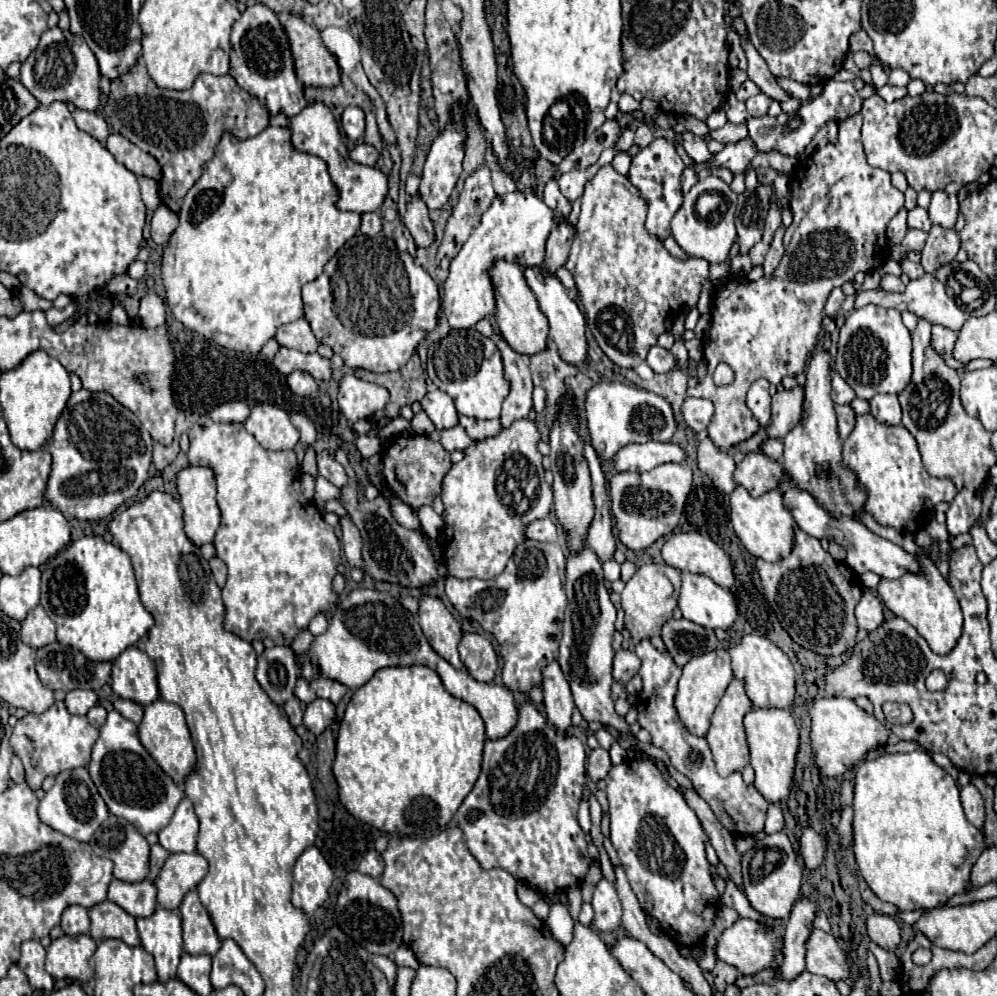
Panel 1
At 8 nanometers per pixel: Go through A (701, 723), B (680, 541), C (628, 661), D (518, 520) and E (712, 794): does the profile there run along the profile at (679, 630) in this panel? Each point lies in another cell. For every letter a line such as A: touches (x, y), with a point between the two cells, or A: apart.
A: touches (705, 653)
B: apart
C: apart
D: apart
E: touches (674, 659)

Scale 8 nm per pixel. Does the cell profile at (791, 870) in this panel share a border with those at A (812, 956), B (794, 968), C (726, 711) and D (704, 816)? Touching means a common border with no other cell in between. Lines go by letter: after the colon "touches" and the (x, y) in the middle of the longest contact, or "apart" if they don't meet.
A: apart
B: touches (791, 909)
C: apart
D: touches (741, 874)

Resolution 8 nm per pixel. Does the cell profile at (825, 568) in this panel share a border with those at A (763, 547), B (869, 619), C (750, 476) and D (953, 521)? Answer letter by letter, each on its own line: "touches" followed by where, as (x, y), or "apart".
A: touches (785, 556)
B: touches (854, 609)
C: apart
D: apart

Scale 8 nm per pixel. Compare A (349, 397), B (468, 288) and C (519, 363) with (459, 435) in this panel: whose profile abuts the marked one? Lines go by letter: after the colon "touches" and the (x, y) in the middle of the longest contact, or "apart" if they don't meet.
A: apart
B: apart
C: apart

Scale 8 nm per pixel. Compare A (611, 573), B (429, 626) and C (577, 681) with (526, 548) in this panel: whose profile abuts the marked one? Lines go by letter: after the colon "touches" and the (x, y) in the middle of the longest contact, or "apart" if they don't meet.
A: apart
B: touches (457, 616)
C: touches (566, 605)

